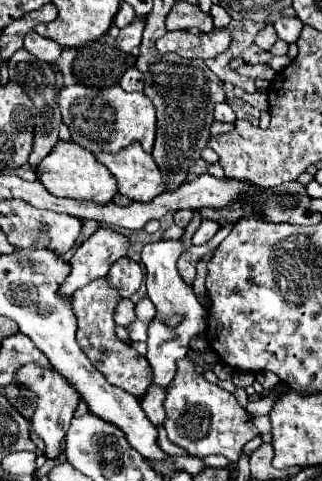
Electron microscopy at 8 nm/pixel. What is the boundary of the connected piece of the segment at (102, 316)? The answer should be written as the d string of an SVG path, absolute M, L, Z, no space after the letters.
M97 278L91 284L79 288L73 294L73 300L77 306L77 342L81 350L87 354L91 364L107 378L109 384L119 386L137 398L143 398L153 382L153 368L145 356L141 356L133 346L121 342L115 334L115 308L123 300L119 290L107 278Z

